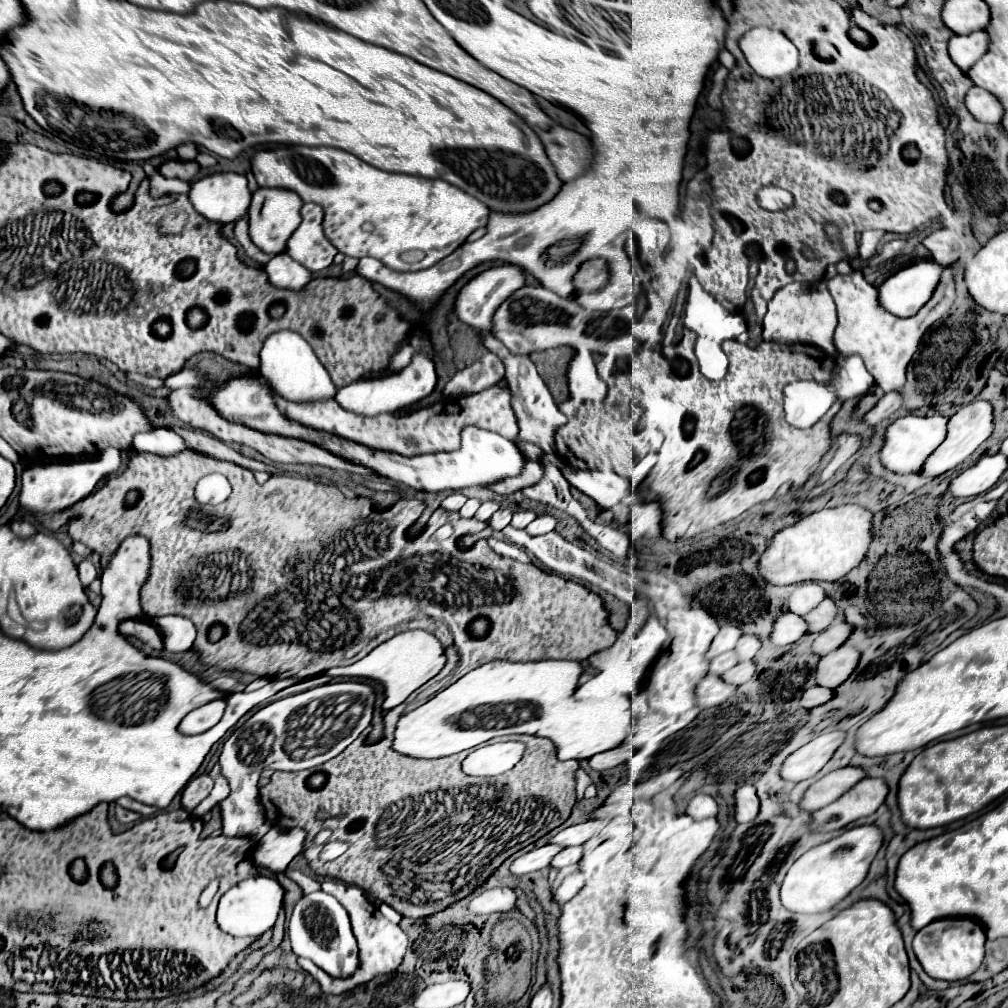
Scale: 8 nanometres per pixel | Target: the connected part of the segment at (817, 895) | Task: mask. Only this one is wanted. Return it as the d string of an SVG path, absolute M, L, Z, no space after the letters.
M862 825L854 827L850 831L844 831L840 837L830 839L810 851L806 851L800 859L796 859L790 867L790 871L784 877L784 883L780 887L780 903L790 913L826 913L836 903L840 903L854 887L858 887L868 867L876 855L876 851L882 845L882 833L874 825Z

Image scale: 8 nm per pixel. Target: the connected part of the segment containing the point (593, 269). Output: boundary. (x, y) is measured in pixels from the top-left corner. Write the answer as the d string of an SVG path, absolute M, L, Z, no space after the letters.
M592 259L580 267L580 271L574 277L574 285L578 293L590 293L608 283L606 265L602 259Z

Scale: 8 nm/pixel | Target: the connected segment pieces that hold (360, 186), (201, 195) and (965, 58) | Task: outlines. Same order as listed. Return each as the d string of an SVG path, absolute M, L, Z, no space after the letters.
M298 147L260 149L252 157L252 173L260 187L290 189L296 191L304 201L322 205L324 233L340 253L348 251L348 257L358 259L374 257L394 271L420 271L436 265L454 253L454 249L458 249L474 229L484 227L488 221L488 207L482 201L444 179L424 179L418 175L380 171L334 147L302 147L302 151L298 151Z
M216 173L194 181L188 197L194 209L208 221L228 225L248 215L252 191L244 175Z
M974 31L970 35L954 35L948 41L950 59L962 69L968 71L984 53L986 53L988 35L984 31Z

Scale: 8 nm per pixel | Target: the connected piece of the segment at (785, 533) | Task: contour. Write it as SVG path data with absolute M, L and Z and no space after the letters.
M844 505L810 513L790 527L780 529L758 559L758 573L772 583L804 583L804 581L838 581L850 569L858 567L870 545L872 513L860 505Z

